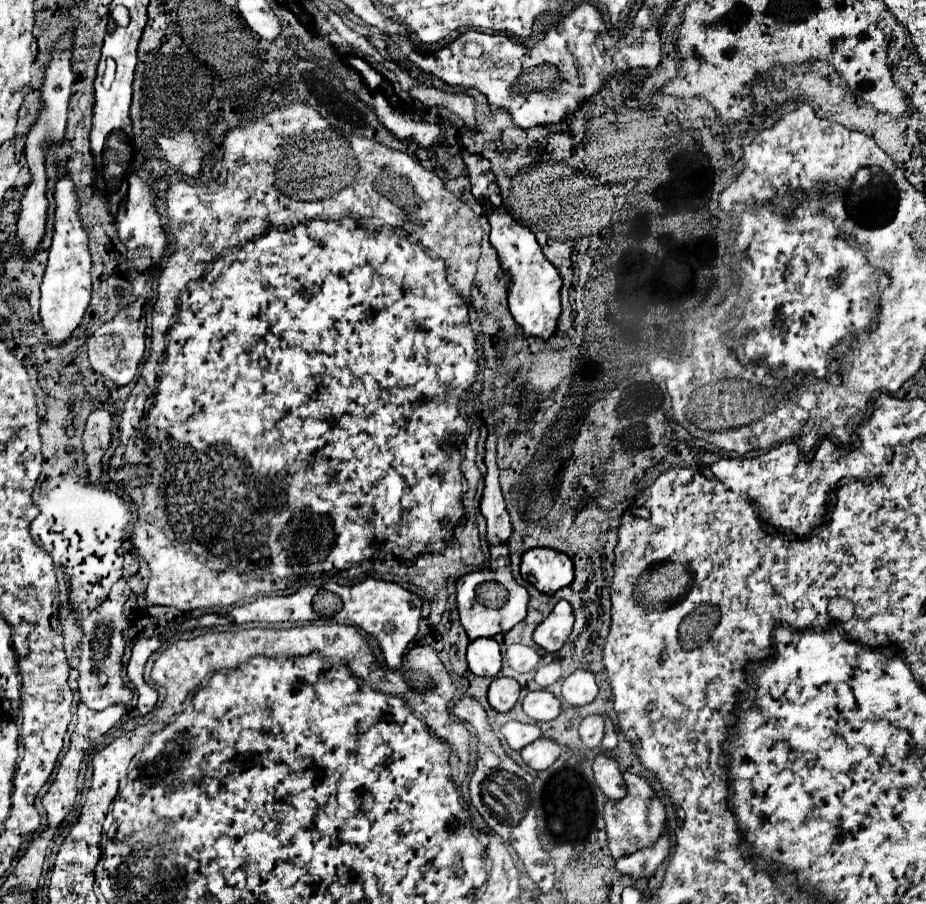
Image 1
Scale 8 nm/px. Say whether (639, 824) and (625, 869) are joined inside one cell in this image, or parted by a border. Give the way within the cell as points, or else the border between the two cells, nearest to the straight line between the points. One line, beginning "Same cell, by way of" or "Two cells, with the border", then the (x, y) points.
Two cells, with the border (615, 862), (619, 861), (622, 857), (636, 853), (640, 849), (652, 848), (655, 846), (656, 841), (660, 840), (663, 830), (666, 829)

